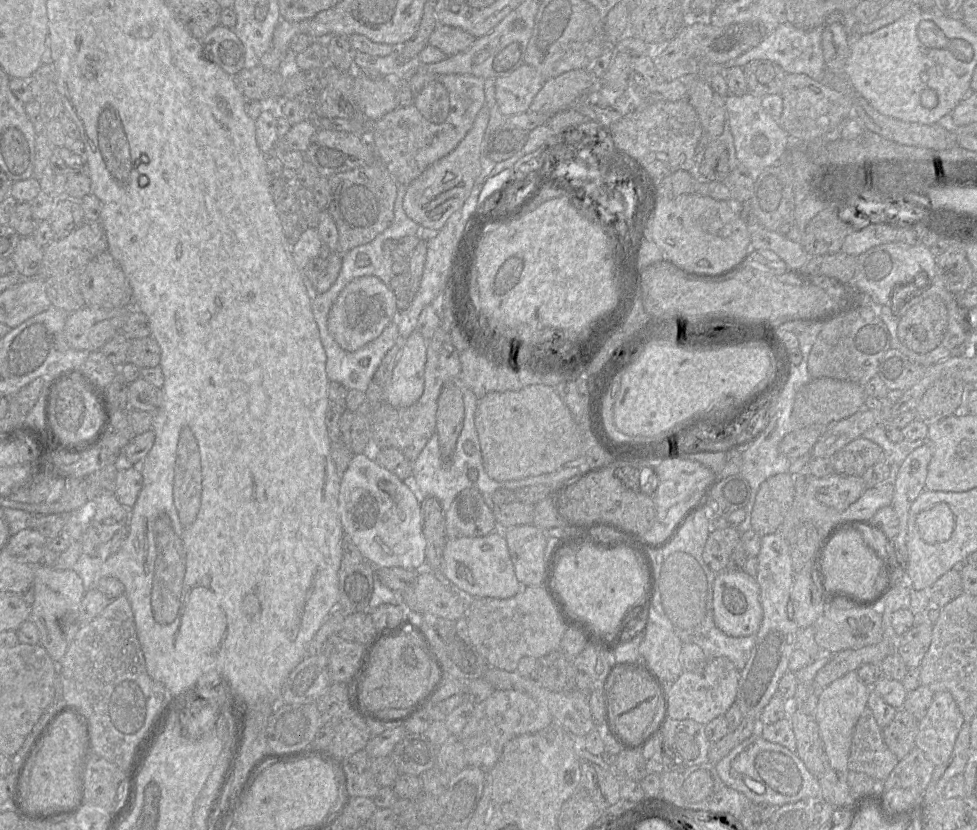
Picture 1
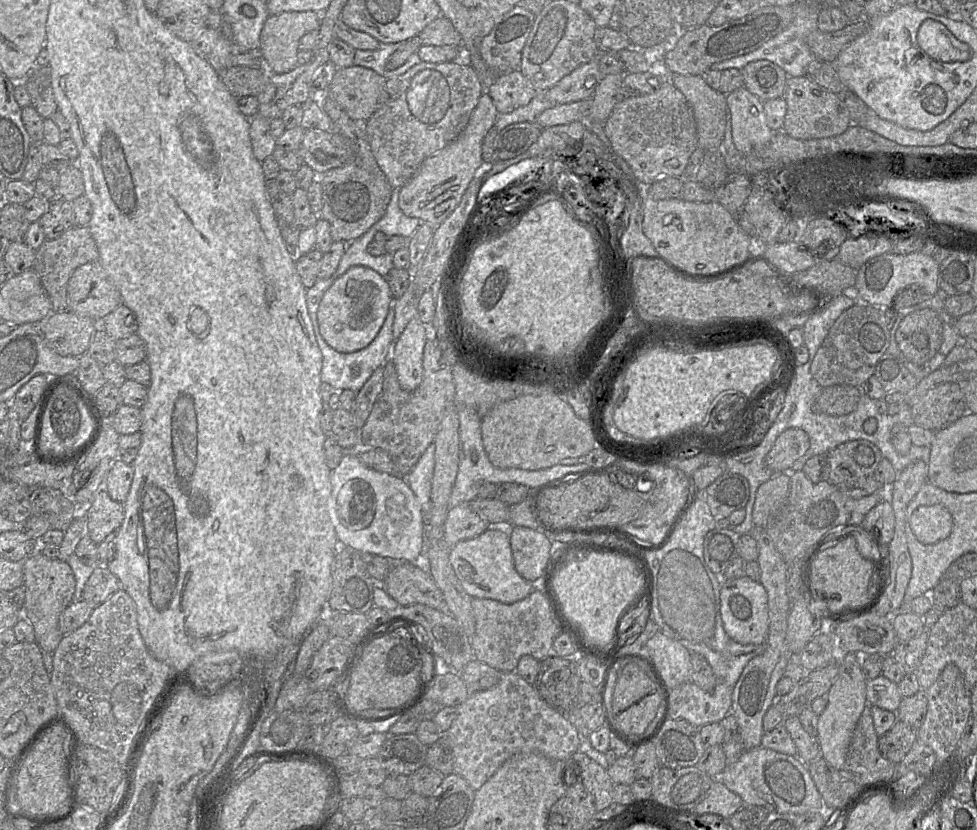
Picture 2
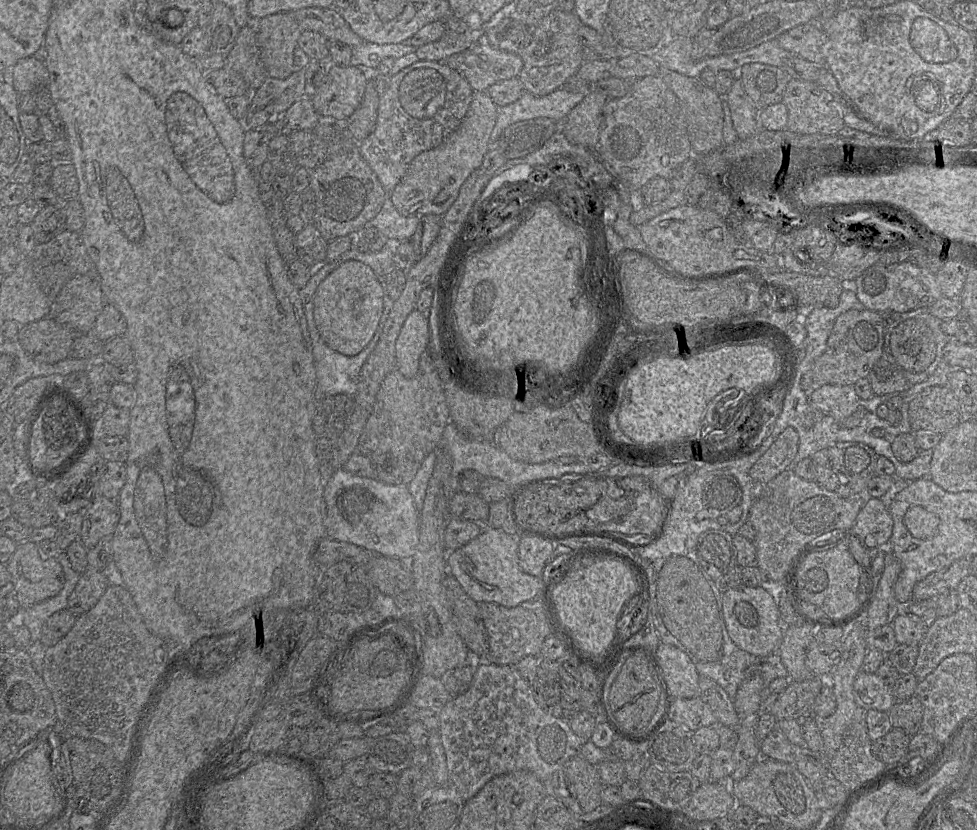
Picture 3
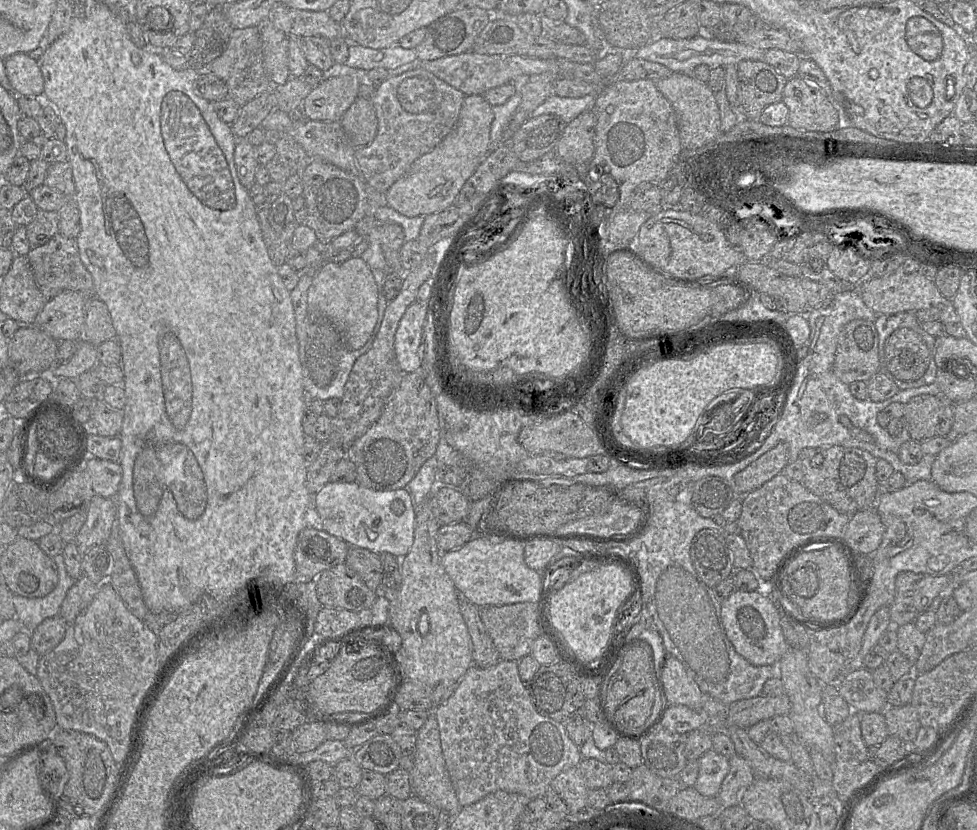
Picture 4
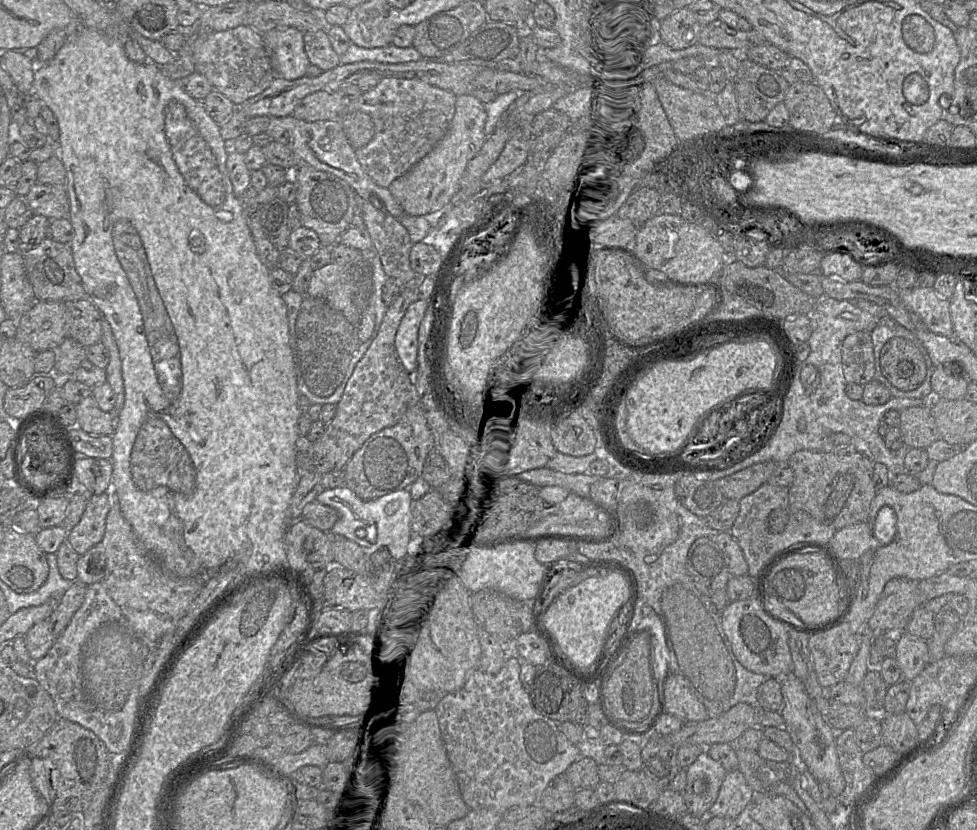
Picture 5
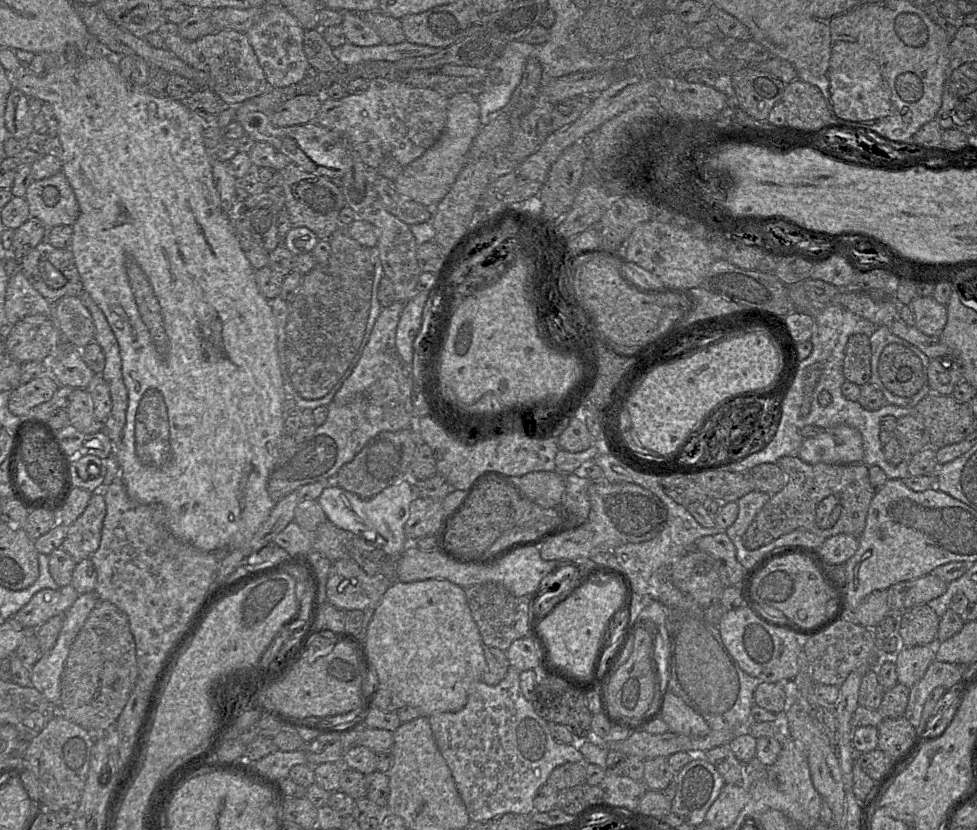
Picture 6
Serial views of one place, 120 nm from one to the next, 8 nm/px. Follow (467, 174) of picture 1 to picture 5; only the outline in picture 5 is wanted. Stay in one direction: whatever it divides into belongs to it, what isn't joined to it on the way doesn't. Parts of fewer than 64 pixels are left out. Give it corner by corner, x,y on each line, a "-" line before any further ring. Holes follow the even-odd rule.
472,94
457,96
455,114
444,138
388,188
406,214
420,216
442,212
451,204
467,164
481,150
487,138
486,119
485,105
478,98

